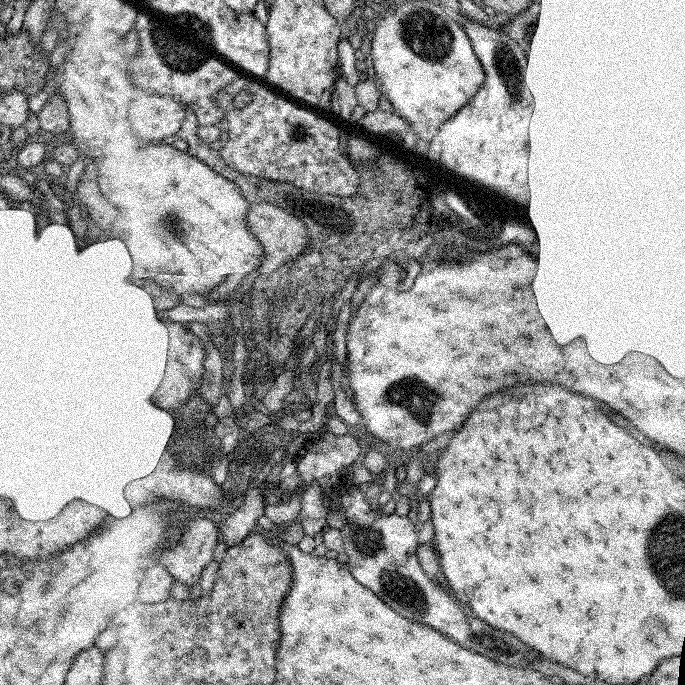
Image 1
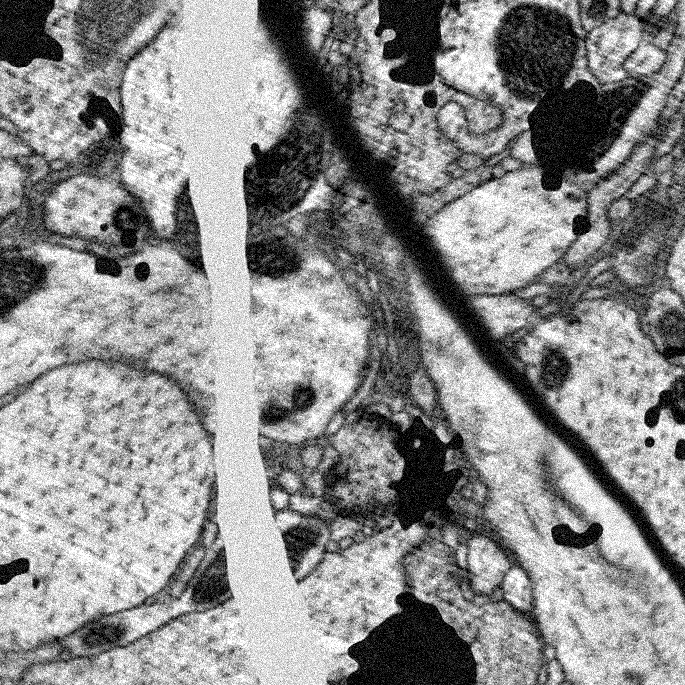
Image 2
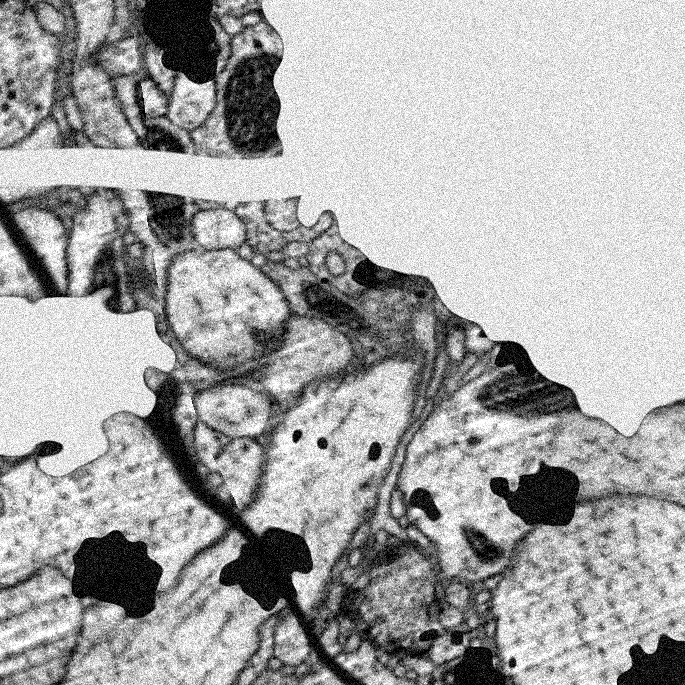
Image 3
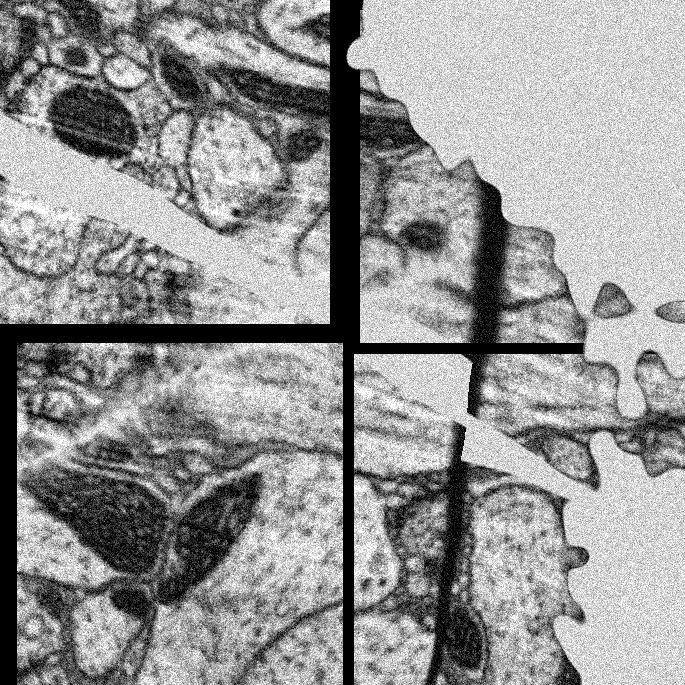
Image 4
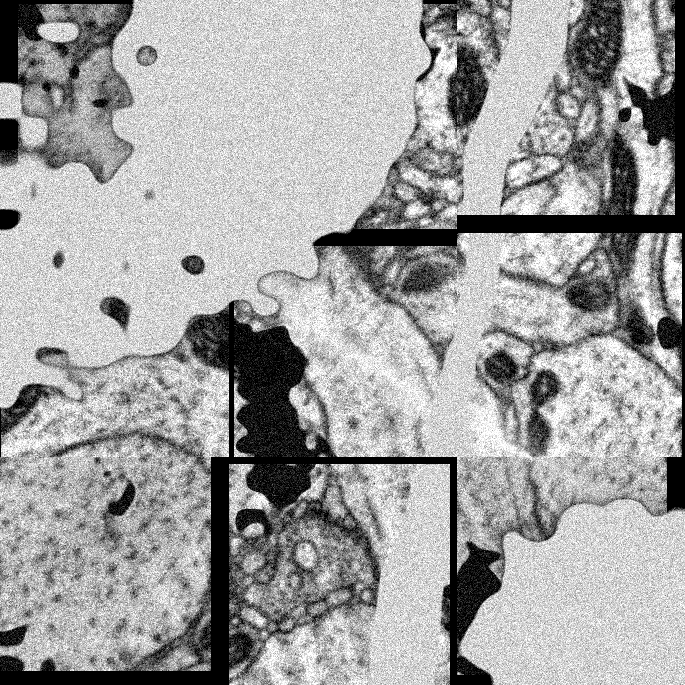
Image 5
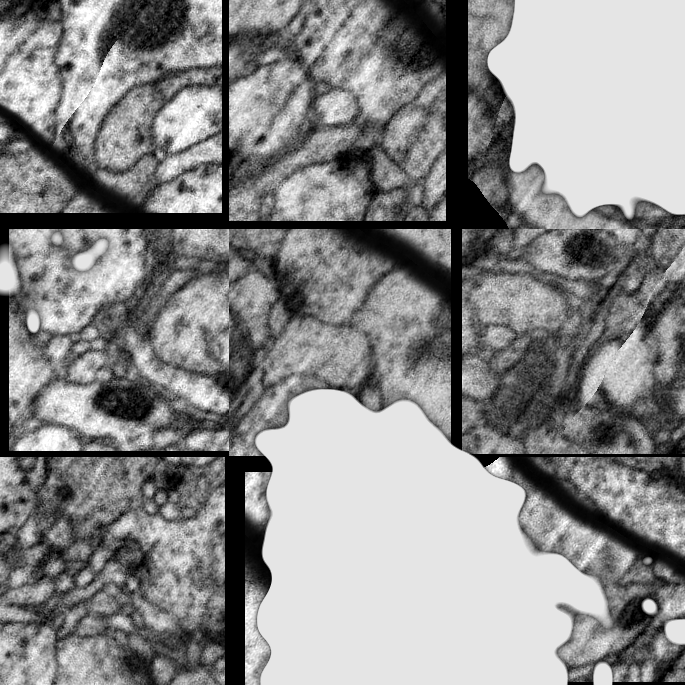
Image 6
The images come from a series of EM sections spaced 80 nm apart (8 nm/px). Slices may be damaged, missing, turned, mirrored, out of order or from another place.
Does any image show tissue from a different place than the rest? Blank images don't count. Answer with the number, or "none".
6

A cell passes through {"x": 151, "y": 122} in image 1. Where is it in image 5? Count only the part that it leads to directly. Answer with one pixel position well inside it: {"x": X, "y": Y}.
{"x": 534, "y": 169}

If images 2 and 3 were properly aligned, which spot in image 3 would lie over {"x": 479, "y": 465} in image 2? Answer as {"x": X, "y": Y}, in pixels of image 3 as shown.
{"x": 303, "y": 588}

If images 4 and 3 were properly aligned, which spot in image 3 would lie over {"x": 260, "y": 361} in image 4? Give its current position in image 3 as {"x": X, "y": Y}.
{"x": 367, "y": 351}

